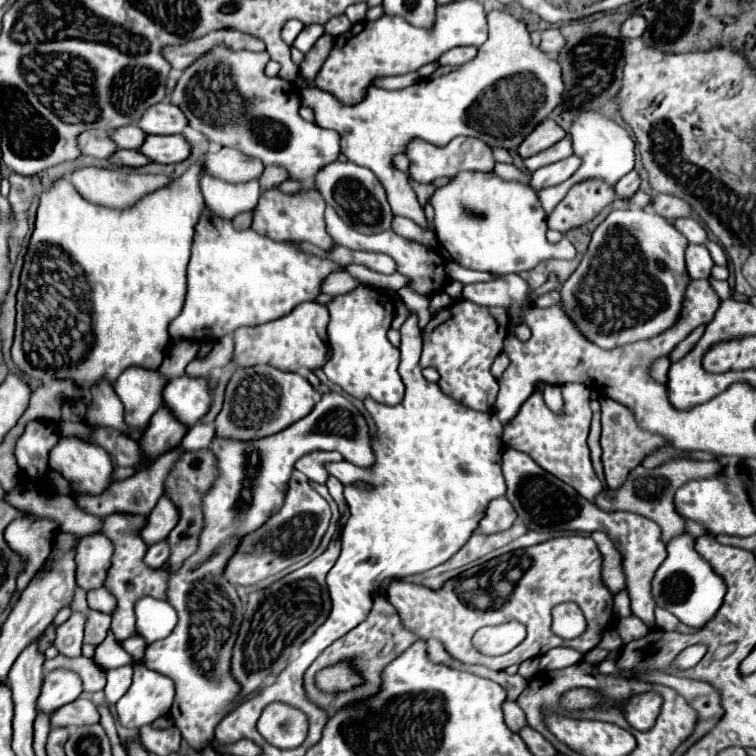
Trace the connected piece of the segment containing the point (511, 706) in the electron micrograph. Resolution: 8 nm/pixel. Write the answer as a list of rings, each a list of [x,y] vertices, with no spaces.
[[[503,701],[503,717],[507,727],[515,733],[527,725],[525,713],[519,709],[519,705],[515,705],[515,701]]]

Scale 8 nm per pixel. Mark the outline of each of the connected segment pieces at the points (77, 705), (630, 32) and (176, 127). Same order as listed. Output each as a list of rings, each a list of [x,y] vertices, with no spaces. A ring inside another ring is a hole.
[[[77,699],[51,715],[53,727],[81,727],[99,723],[99,711],[89,699]]]
[[[631,15],[631,17],[623,23],[621,33],[623,33],[625,37],[641,37],[641,35],[645,33],[645,29],[647,29],[645,19],[641,19],[639,15]]]
[[[161,101],[145,111],[139,127],[147,135],[175,135],[183,133],[183,129],[187,127],[187,117],[177,105]]]

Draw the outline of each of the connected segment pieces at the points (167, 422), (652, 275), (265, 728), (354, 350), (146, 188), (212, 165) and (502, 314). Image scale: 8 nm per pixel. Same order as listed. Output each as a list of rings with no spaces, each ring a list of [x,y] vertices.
[[[161,407],[151,417],[139,445],[149,459],[155,459],[165,451],[175,449],[181,443],[185,433],[187,433],[185,425],[181,425],[179,421],[173,421],[173,417],[169,417],[169,409]]]
[[[647,209],[613,211],[593,231],[591,243],[579,267],[561,285],[559,303],[561,307],[565,307],[569,319],[577,325],[577,329],[581,329],[581,333],[585,333],[585,337],[601,349],[615,349],[633,341],[655,337],[657,333],[663,333],[663,329],[673,327],[679,319],[685,289],[691,281],[685,269],[685,247],[687,239],[657,213]]]
[[[271,703],[257,722],[257,730],[275,747],[297,747],[307,737],[307,717],[289,705]]]
[[[357,287],[347,295],[333,297],[333,301],[327,303],[327,309],[331,313],[327,333],[333,355],[323,367],[325,375],[357,399],[373,397],[377,403],[397,405],[403,397],[403,381],[397,373],[399,349],[387,339],[395,313],[389,295],[383,295],[373,287]]]
[[[99,167],[77,169],[71,173],[69,179],[81,197],[85,197],[95,205],[105,205],[109,209],[127,209],[129,205],[135,205],[139,197],[145,197],[157,189],[169,187],[173,181],[167,175],[139,175],[139,173],[123,173],[119,169],[99,169]]]
[[[223,147],[219,153],[205,155],[205,171],[229,183],[247,183],[261,177],[263,163],[237,149]]]
[[[457,301],[451,307],[439,311],[423,329],[423,355],[421,367],[435,367],[439,371],[439,387],[443,393],[451,395],[455,401],[475,409],[475,411],[491,411],[499,385],[491,375],[491,363],[503,349],[503,341],[509,333],[509,313],[503,307],[481,307],[471,301]]]

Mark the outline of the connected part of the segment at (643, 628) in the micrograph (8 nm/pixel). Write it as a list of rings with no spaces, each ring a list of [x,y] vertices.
[[[633,615],[627,617],[627,619],[619,619],[619,625],[617,625],[617,633],[621,635],[623,645],[627,645],[627,643],[631,643],[631,641],[635,641],[635,639],[645,637],[649,631],[651,631],[651,629],[649,629],[641,619],[637,619],[637,617],[633,617]]]

